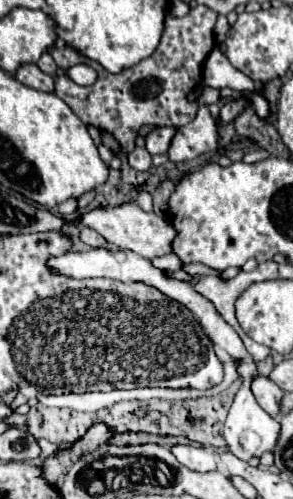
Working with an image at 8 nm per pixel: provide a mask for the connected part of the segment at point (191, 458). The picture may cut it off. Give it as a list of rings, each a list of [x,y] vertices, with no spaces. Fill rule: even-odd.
[[[173,446],[175,458],[195,472],[211,472],[217,468],[217,454],[201,446]]]

